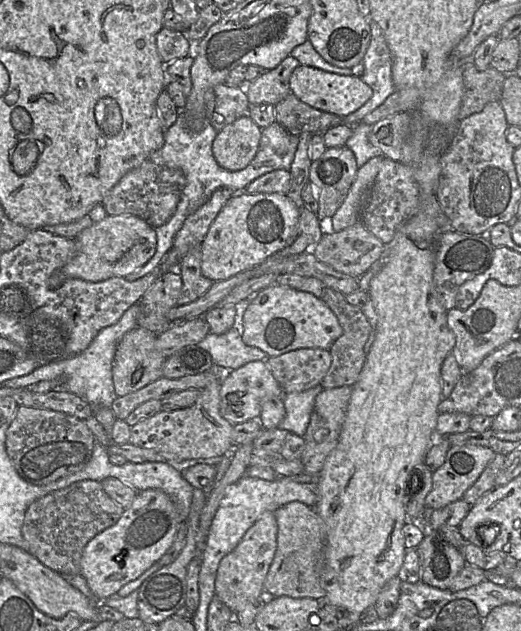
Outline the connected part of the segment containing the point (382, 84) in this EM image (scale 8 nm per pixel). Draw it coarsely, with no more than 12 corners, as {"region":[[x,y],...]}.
{"region":[[368,19],[370,41],[361,79],[373,91],[342,118],[355,126],[395,91],[391,53],[379,25]]}

